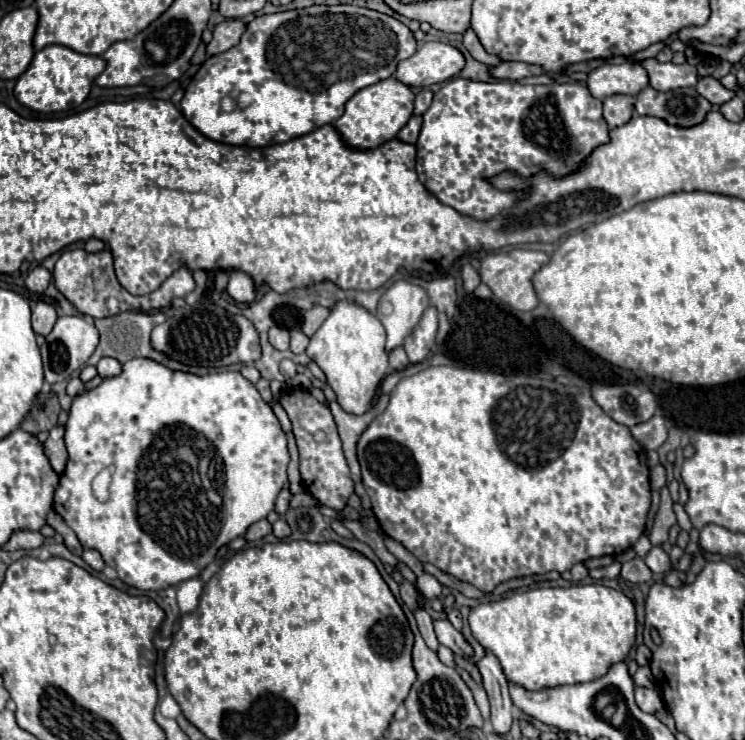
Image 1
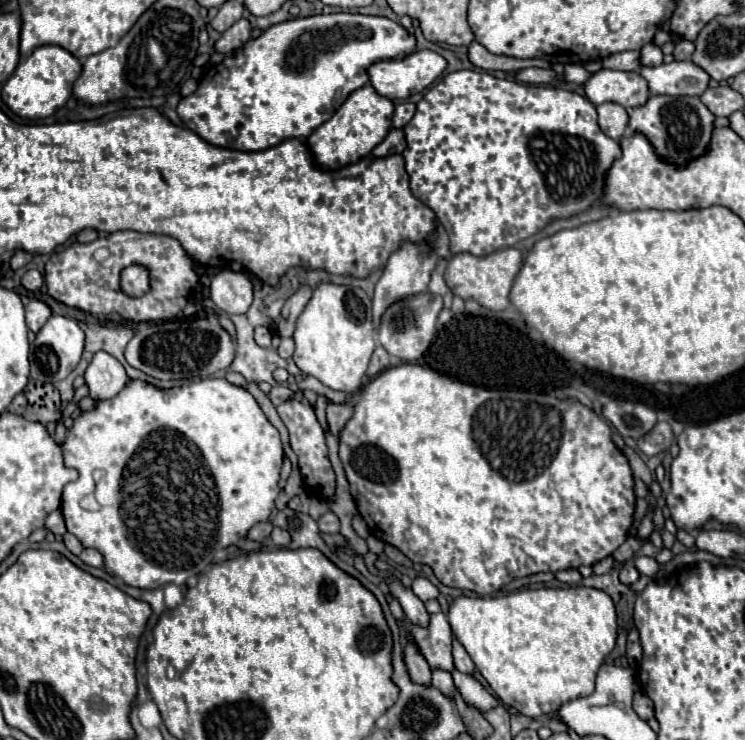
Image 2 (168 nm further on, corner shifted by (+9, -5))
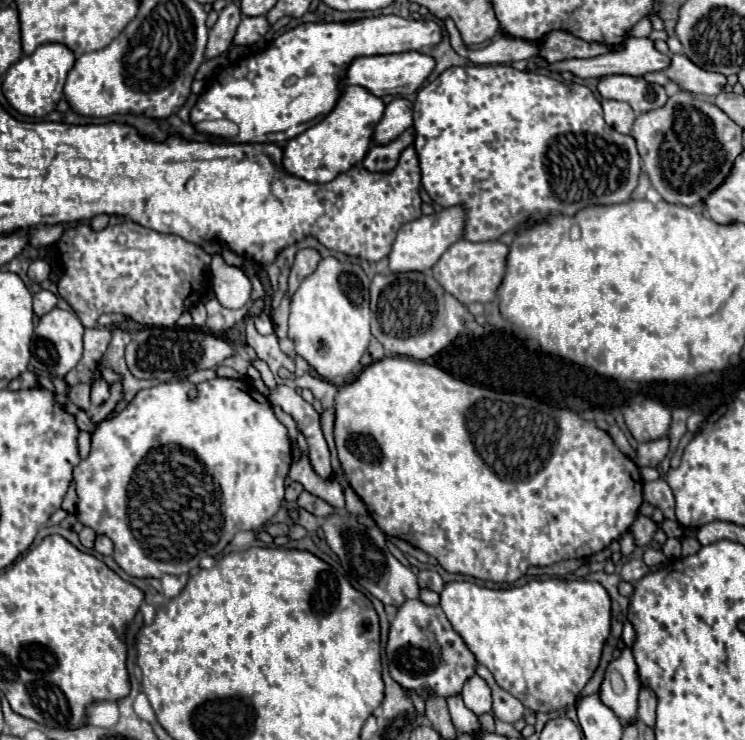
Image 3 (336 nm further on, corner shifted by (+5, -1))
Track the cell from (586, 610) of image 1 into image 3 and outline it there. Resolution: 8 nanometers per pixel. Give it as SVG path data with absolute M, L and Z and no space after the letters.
M532 580L514 588L484 588L472 582L446 582L440 606L462 636L466 648L496 678L498 686L518 698L532 712L552 712L574 706L578 694L598 668L602 646L610 634L610 596L590 580Z

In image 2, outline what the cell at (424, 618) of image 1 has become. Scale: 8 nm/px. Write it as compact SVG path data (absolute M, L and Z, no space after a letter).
M432 670L432 686L436 686L446 696L452 696L454 694L452 676L446 670Z

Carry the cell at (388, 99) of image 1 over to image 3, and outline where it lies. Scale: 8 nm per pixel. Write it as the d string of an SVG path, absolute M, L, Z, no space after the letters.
M346 86L332 112L318 124L304 130L300 136L284 144L284 170L306 182L330 182L338 174L350 170L350 166L362 162L370 148L376 122L384 114L384 102L360 86Z

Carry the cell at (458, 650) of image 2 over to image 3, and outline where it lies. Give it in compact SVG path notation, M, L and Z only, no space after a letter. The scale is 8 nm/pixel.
M478 664L476 674L478 674L480 678L484 678L486 684L490 686L490 690L492 690L492 714L494 714L498 720L514 724L514 722L518 722L518 720L524 718L524 712L526 712L524 704L522 704L520 700L516 700L514 696L510 696L506 690L502 690L502 688L496 684L496 680L494 680L494 676L492 676L490 670L486 670L482 664Z

